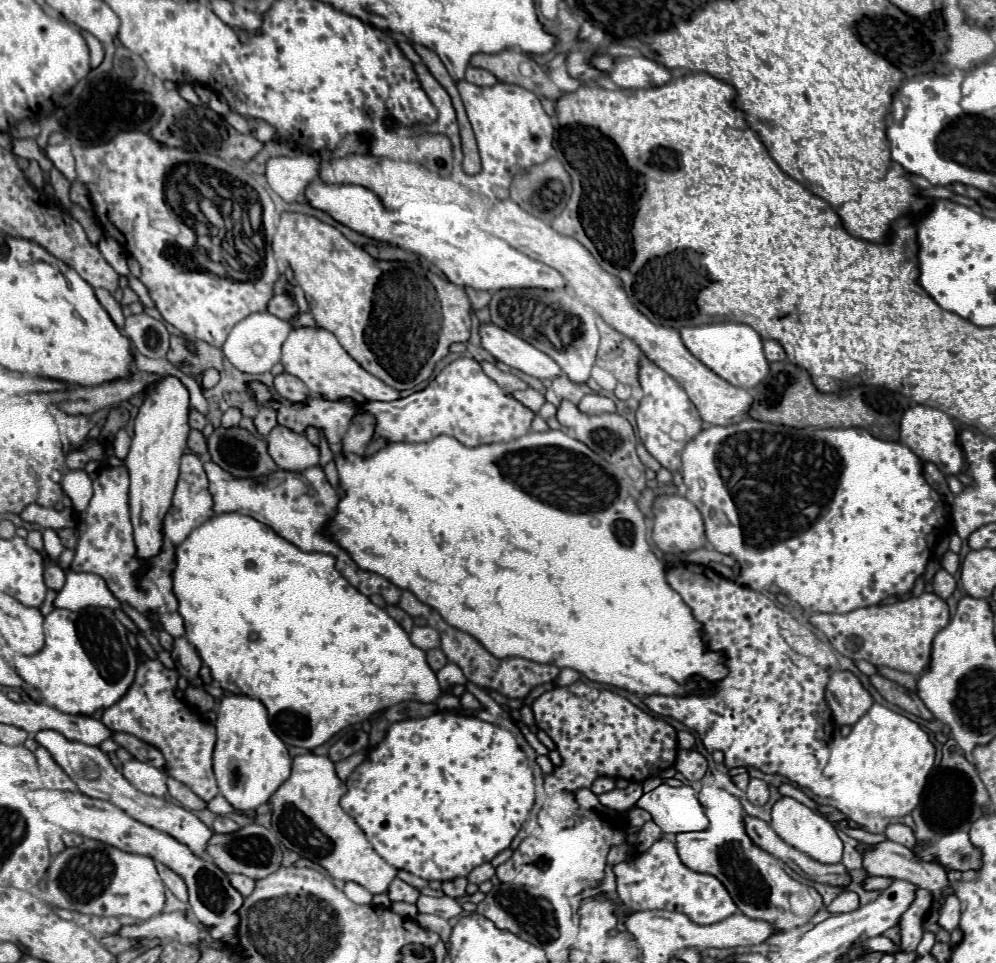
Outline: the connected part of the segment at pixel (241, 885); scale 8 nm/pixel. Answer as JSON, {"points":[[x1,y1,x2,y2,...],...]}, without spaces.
{"points":[[228,875,228,879,230,879,232,887,234,887,238,893,242,893,244,897,254,891,254,879,250,879,250,877,246,877,246,875]]}

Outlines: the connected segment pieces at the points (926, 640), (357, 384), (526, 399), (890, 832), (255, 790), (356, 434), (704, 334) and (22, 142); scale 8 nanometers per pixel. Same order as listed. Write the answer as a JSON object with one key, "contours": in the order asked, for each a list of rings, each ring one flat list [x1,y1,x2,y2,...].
{"contours":[[[922,593,904,601,890,605,872,605,854,609,846,615,816,613,808,619,816,629,820,629,832,647,848,659,870,661,872,665,884,665,912,675,920,675,930,663,930,647,934,635,948,625,948,605,934,593]],[[294,327,286,343,282,345,282,365,290,375,302,379,312,395,324,395,326,399,336,401,342,397,354,397,356,403,364,403,364,401,392,401,400,397,396,389,364,371,342,349,338,339,322,327]],[[524,389,524,391,516,391,516,393,512,393,520,403,524,403,528,409,532,409,534,413,538,413,540,411,540,407,544,405,544,395,542,393,538,393,536,389]],[[900,823,890,825,890,827,886,829,886,837,892,839,892,841,896,841,896,843,904,843,906,847,916,847,916,845,918,845,912,829,906,827,906,825,900,825]],[[224,693,216,717,216,733,214,775,218,789,236,811,254,811,288,779,292,765,288,749,272,731,266,707,248,695]],[[356,415,354,425,364,425,364,427,362,427,362,431,348,431,344,435,342,451,364,455,364,449,370,443,372,433,374,433,374,417,372,415]],[[712,323,700,327,684,327,680,335,684,345,696,359,700,359,708,369,712,369,716,375,736,387,752,389,770,373,770,365,762,351,762,337,750,325]],[[12,139,12,153,16,157,24,157,24,159,40,157,36,139]]]}

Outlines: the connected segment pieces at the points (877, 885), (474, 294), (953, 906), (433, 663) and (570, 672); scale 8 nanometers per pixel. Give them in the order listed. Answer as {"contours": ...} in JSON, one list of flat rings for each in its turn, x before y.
{"contours":[[[868,875,862,883,862,887,866,891,884,891,894,879,892,877,876,877,876,875]],[[472,287,466,289,470,301,472,301,472,307,478,311,478,309,484,309,488,303,490,303,490,293,488,291,476,291]],[[952,893,944,899,944,907,938,917,938,927,946,929,946,931,954,931,958,927,958,921,960,921,960,901]],[[430,649,426,655,428,655,428,665,430,665,434,671,442,669,442,667,448,663,448,659,446,659,446,655,444,655,442,649]],[[562,669,554,683,556,683,556,685,572,685,572,683,578,681,578,679,580,679,580,673,578,673,578,671,574,671,574,669]]]}

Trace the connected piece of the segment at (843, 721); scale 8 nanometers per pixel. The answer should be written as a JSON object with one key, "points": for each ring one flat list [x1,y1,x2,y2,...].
{"points":[[834,671,826,687,826,701,832,709,834,721,842,725,854,725,870,707,872,695,862,687,860,679,852,671]]}

